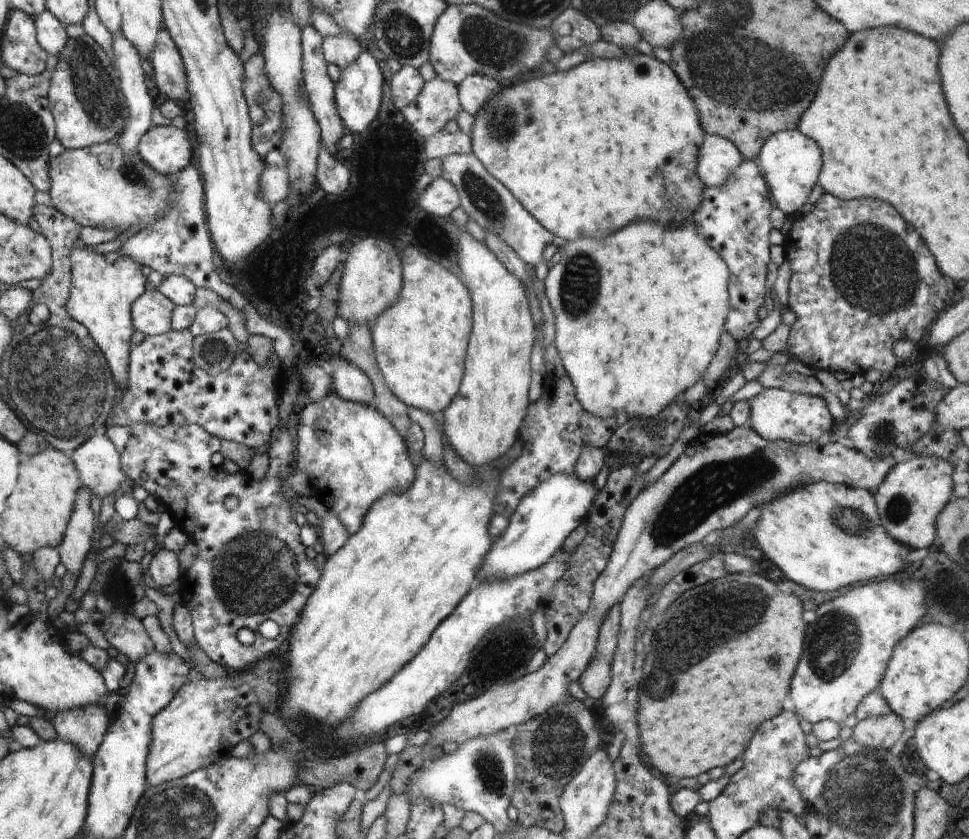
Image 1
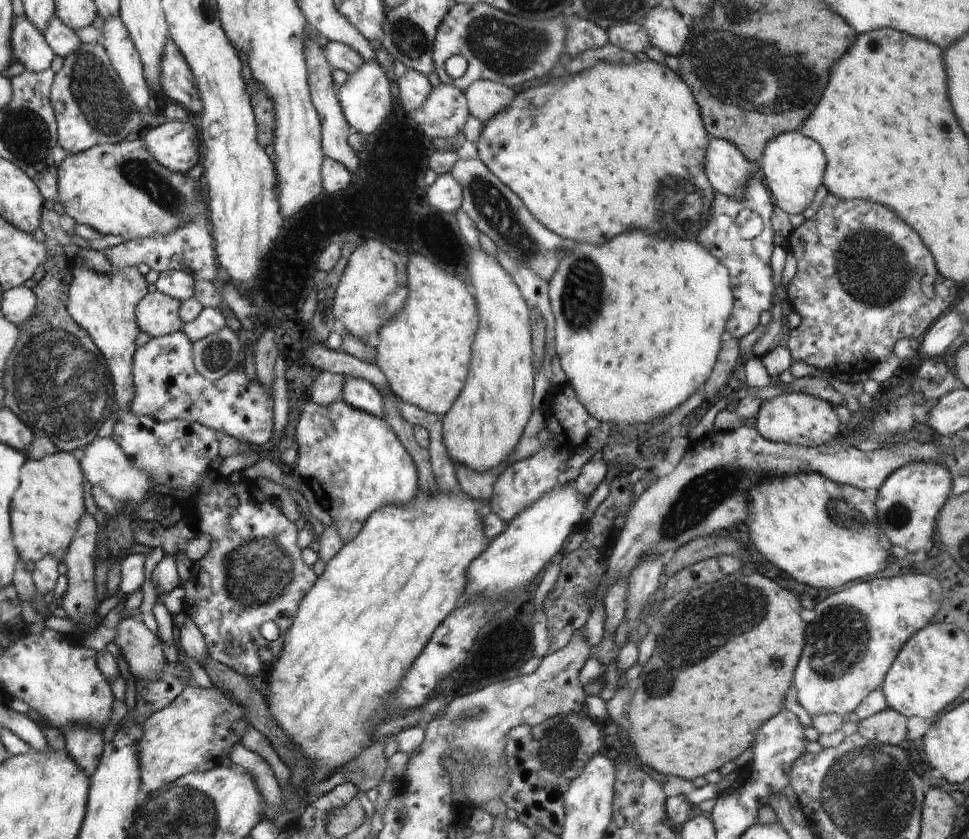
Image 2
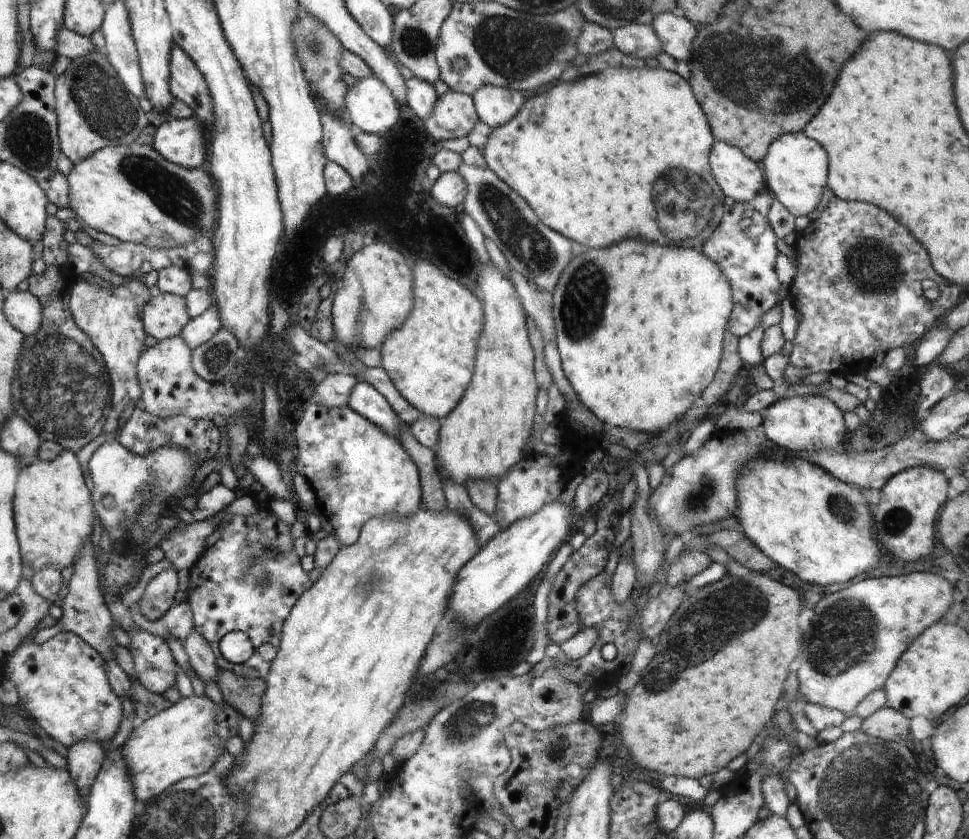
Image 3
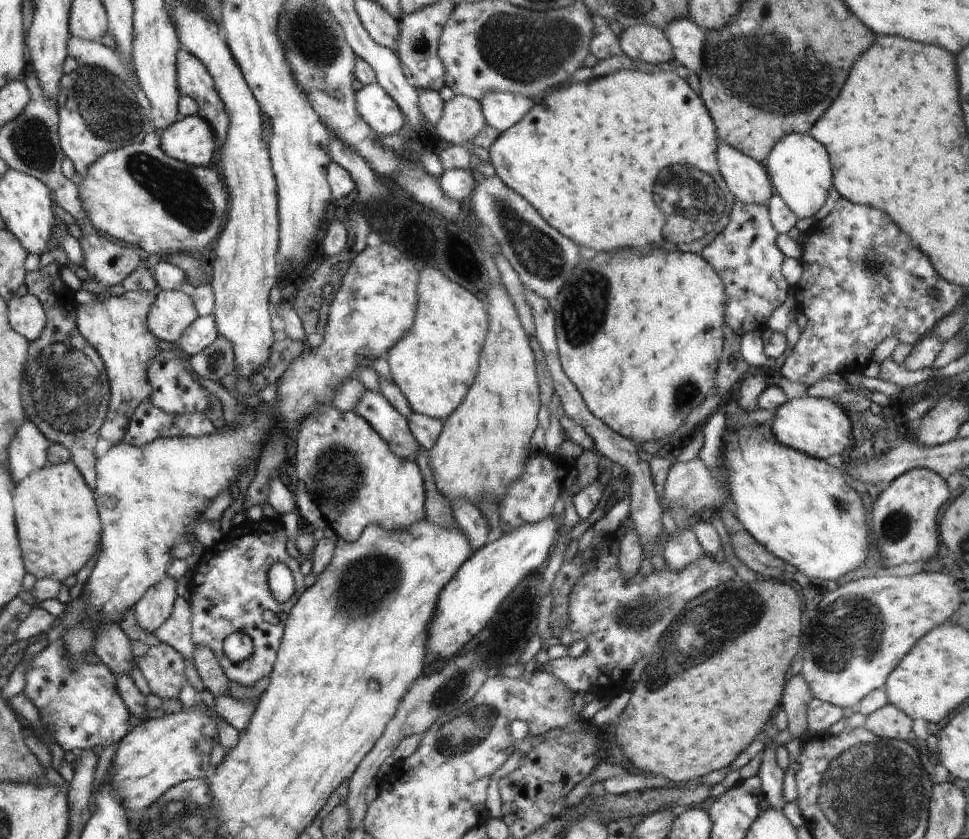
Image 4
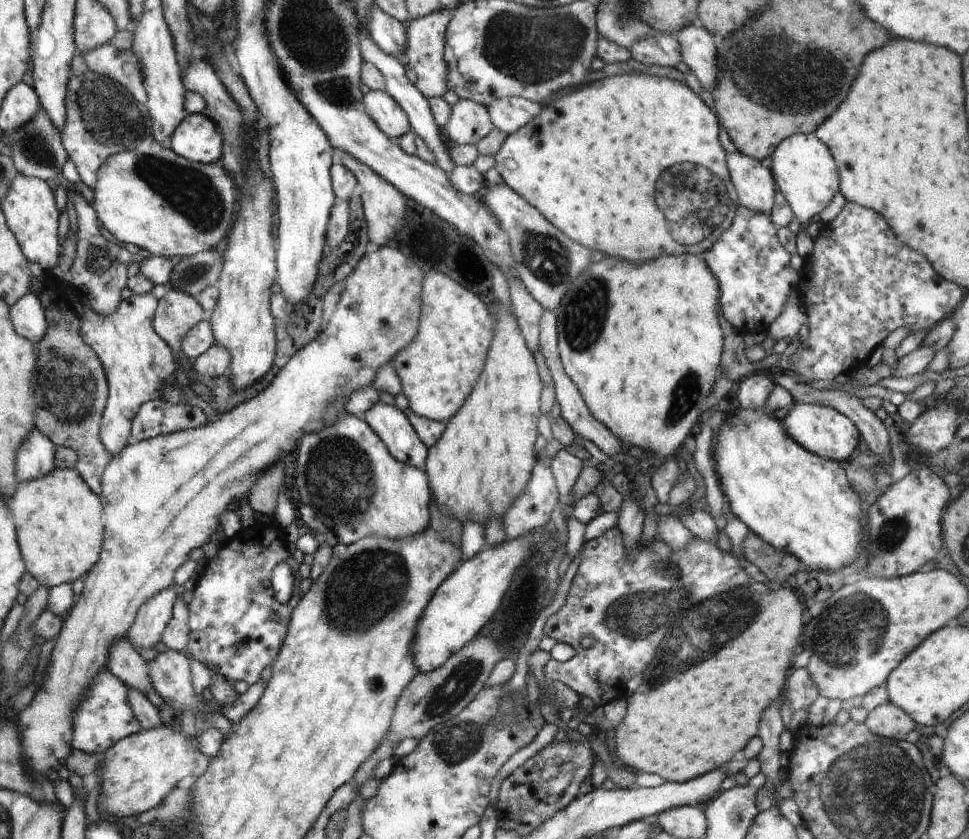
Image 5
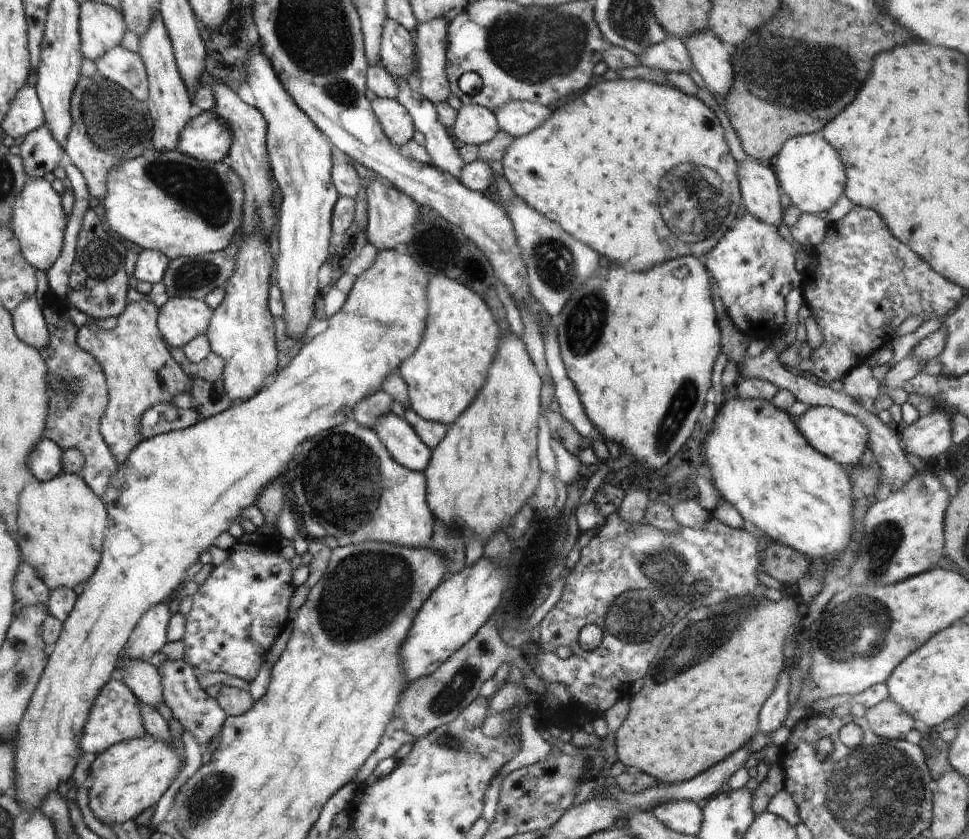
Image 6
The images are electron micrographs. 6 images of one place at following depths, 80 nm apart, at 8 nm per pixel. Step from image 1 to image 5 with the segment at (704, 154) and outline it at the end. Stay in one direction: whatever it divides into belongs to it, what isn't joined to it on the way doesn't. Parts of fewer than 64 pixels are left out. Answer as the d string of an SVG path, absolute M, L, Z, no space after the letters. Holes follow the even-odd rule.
M741 152L727 153L727 167L738 204L770 217L778 190L770 170Z

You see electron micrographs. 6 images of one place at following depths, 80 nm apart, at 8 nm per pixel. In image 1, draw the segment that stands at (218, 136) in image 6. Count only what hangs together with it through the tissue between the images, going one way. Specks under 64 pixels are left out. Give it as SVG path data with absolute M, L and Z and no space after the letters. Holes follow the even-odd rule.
M154 126L140 138L137 152L156 172L171 176L184 170L192 160L192 144L186 128Z

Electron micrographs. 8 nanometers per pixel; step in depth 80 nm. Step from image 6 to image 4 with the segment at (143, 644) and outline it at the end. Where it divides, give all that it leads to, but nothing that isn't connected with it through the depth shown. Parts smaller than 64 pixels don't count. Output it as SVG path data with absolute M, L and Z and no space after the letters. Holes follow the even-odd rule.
M170 575L144 594L143 599L133 607L138 626L146 632L156 632L172 614L176 601L177 581Z

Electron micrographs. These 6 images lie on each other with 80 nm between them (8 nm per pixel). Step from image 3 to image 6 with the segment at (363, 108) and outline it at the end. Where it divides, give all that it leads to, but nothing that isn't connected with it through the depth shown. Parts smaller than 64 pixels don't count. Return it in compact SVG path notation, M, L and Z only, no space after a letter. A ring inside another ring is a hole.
M375 98L370 100L370 106L384 134L392 144L405 146L414 136L414 126L410 114L396 100L390 98Z

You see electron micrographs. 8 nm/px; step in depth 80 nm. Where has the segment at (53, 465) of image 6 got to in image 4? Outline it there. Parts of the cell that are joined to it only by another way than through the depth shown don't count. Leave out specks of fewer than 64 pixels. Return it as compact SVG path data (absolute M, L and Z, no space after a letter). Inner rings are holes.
M26 422L24 426L20 426L20 432L16 434L16 440L12 438L12 444L8 450L8 455L12 456L8 460L9 470L12 470L12 478L16 478L16 484L20 480L24 480L26 476L30 476L32 472L38 472L40 468L49 465L48 446L51 446L51 443L43 436L43 432L35 424Z

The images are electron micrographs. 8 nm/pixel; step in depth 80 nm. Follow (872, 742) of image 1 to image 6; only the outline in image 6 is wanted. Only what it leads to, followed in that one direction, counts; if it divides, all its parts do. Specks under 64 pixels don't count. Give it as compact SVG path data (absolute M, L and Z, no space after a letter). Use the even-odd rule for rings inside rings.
M891 699L867 710L866 722L874 735L895 741L905 740L915 721Z

